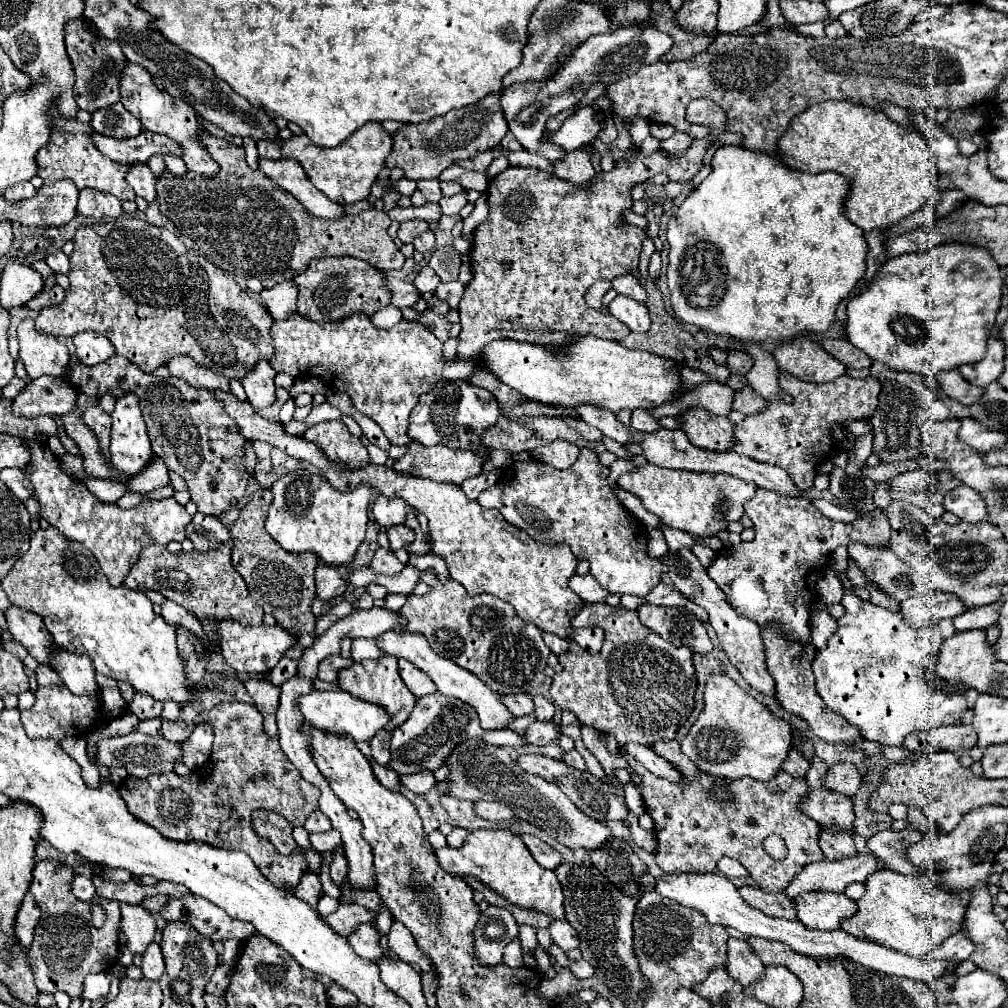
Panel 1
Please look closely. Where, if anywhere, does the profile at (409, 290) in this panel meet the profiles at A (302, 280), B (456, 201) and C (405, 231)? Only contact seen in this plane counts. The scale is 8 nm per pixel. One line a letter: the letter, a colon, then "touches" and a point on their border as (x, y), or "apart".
A: touches (389, 288)
B: apart
C: apart

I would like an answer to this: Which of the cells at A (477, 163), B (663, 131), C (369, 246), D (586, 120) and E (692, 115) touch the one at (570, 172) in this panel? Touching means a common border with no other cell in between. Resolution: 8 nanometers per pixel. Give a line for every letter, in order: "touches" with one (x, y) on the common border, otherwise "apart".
A: apart
B: apart
C: apart
D: touches (572, 149)
E: touches (572, 182)

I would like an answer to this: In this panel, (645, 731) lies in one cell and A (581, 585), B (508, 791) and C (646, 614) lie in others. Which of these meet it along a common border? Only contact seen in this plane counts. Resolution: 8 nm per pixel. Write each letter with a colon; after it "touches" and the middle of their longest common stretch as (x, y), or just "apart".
A: touches (594, 602)
B: apart
C: touches (660, 636)

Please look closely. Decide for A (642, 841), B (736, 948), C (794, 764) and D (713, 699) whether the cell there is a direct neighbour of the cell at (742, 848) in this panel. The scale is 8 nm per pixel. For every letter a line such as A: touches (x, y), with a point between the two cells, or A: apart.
A: touches (657, 842)
B: apart
C: touches (792, 775)
D: touches (721, 777)

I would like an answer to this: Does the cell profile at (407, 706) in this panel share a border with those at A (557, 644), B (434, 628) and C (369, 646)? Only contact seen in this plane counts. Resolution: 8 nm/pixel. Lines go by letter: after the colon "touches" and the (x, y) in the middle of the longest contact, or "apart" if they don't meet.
A: apart
B: apart
C: touches (367, 659)

